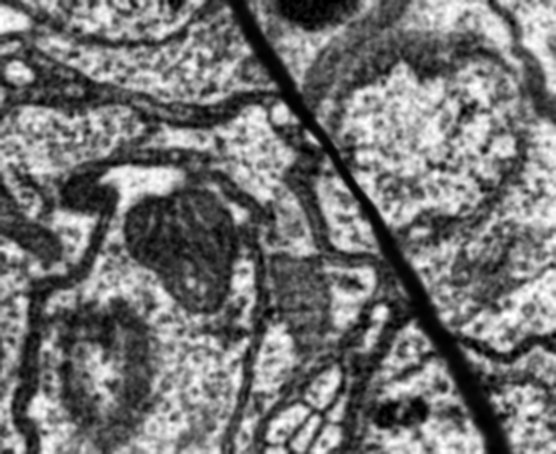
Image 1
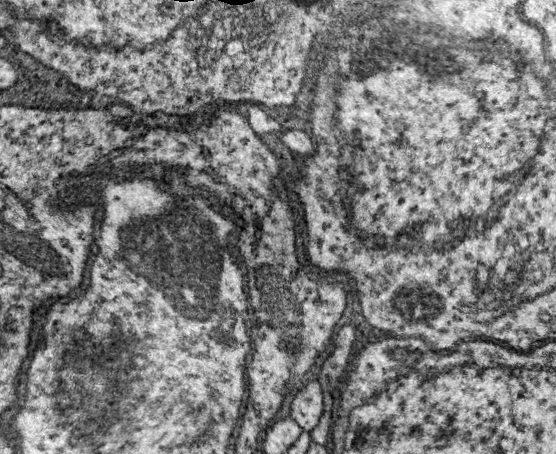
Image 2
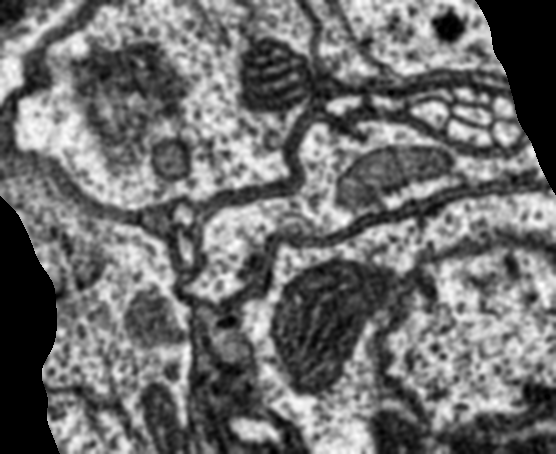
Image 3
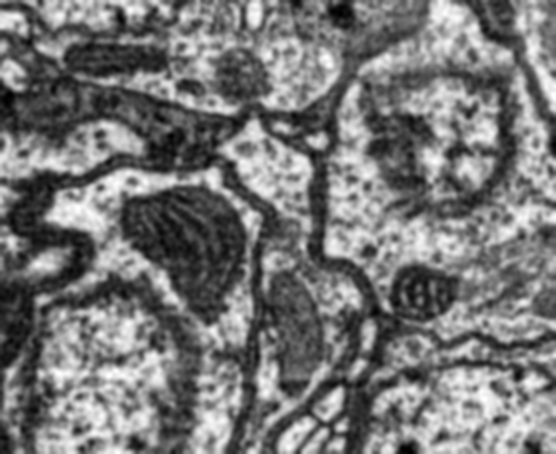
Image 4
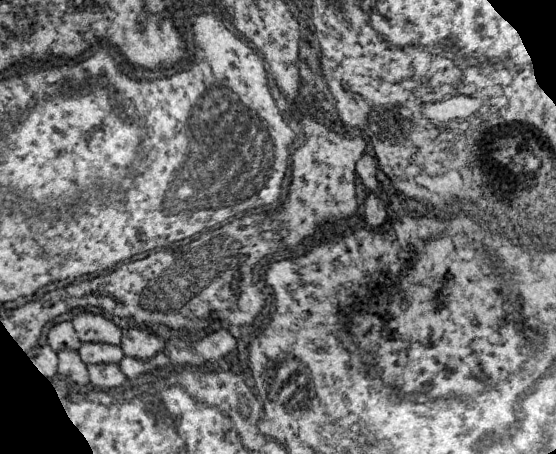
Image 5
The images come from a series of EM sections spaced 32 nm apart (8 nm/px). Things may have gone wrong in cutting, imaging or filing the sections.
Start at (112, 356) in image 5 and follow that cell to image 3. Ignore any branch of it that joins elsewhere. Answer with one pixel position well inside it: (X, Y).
(478, 114)

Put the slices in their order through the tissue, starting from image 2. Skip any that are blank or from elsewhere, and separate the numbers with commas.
2, 1, 5, 4, 3

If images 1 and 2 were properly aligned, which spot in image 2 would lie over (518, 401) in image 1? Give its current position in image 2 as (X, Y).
(535, 384)

